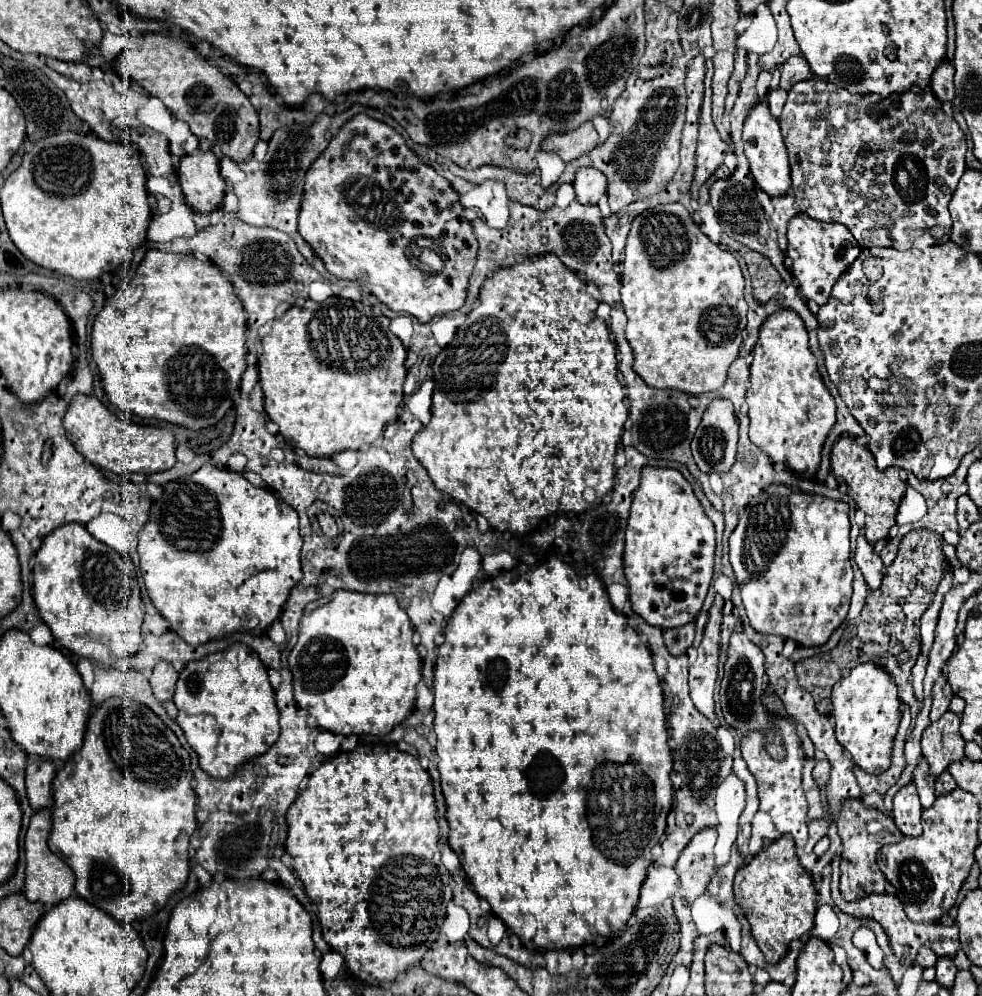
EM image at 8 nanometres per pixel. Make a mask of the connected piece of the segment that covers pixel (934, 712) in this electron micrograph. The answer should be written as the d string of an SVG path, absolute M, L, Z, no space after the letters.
M940 675L932 687L932 709L930 709L930 719L936 721L940 719L946 711L948 711L948 705L950 705L950 699L952 699L952 689L946 681L944 675Z

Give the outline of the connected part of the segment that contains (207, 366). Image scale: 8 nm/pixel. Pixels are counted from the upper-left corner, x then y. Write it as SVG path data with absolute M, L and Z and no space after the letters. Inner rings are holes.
M150 249L144 255L142 263L138 265L136 277L123 286L118 286L116 293L106 299L104 307L96 315L94 325L92 325L90 347L92 347L92 359L96 361L100 377L102 377L103 390L106 391L107 398L115 407L129 414L140 415L140 417L156 417L160 421L184 425L190 429L202 429L202 427L210 427L218 423L226 415L226 411L234 405L234 397L238 395L240 377L246 369L246 313L244 313L240 299L234 295L232 283L220 273L220 269L214 263L200 261L190 253L162 253L158 249Z

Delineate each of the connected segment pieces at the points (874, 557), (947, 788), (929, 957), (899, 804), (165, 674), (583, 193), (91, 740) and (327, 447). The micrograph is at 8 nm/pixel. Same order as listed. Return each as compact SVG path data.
M864 533L858 535L854 561L860 567L860 571L864 573L864 579L868 583L868 587L870 589L878 589L880 583L882 583L882 577L884 577L884 563L880 559L880 555L874 553L874 547L866 541Z
M944 771L940 777L936 777L936 795L950 793L954 787L956 787L956 781L952 779L952 775L948 771Z
M920 949L918 951L918 955L916 955L916 965L920 965L920 967L934 967L934 961L936 961L938 957L934 955L934 951L930 951L930 949Z
M914 783L904 785L896 795L894 795L894 809L892 809L892 817L898 825L898 829L908 835L908 837L916 837L922 833L922 823L920 823L920 815L922 815L922 805L918 801L918 793L914 789Z
M158 661L158 665L154 665L154 669L152 669L152 673L150 673L150 685L152 685L154 697L156 697L160 703L172 699L176 681L178 681L178 673L174 671L172 663Z
M580 167L572 185L582 205L594 205L606 193L606 177L594 167Z
M110 697L102 705L96 705L90 719L88 719L88 725L86 725L86 735L84 735L82 749L76 751L64 763L64 767L60 771L56 771L56 775L54 775L52 799L54 799L52 801L52 831L50 831L50 837L48 837L48 845L50 845L50 849L54 849L54 853L62 853L60 857L74 871L74 875L76 875L76 893L82 899L96 905L98 909L104 909L114 919L118 919L122 923L130 923L134 919L154 915L156 911L160 911L166 905L166 901L170 899L170 895L174 891L184 887L188 871L190 871L190 867L188 867L188 843L190 843L192 833L196 831L196 807L194 807L196 793L192 789L190 757L188 757L186 749L180 745L174 731L170 731L166 727L166 723L154 711L150 711L146 705L140 705L138 701L124 699L124 697Z
M330 297L324 303L316 303L306 299L302 307L290 307L280 319L272 321L270 333L262 339L262 355L258 359L258 375L260 375L260 387L264 393L264 411L266 415L278 425L280 435L286 439L286 443L294 449L302 449L308 455L314 457L328 457L334 451L344 451L344 449L358 449L362 443L374 443L378 437L382 437L384 427L388 423L394 423L398 419L398 409L402 405L404 393L402 385L406 381L406 351L402 341L388 329L390 321L384 315L376 315L372 311L372 305L364 305L362 301L344 301L340 297Z

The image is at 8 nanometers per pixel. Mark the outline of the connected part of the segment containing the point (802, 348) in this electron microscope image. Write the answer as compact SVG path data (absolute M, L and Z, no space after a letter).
M782 309L770 315L762 327L760 337L752 349L752 365L750 365L750 389L746 393L748 399L748 417L750 417L750 441L762 449L774 463L784 463L788 469L796 473L816 473L820 465L822 445L836 423L836 405L834 397L822 383L822 377L816 371L816 359L808 349L808 333L804 321L798 313L790 309Z

